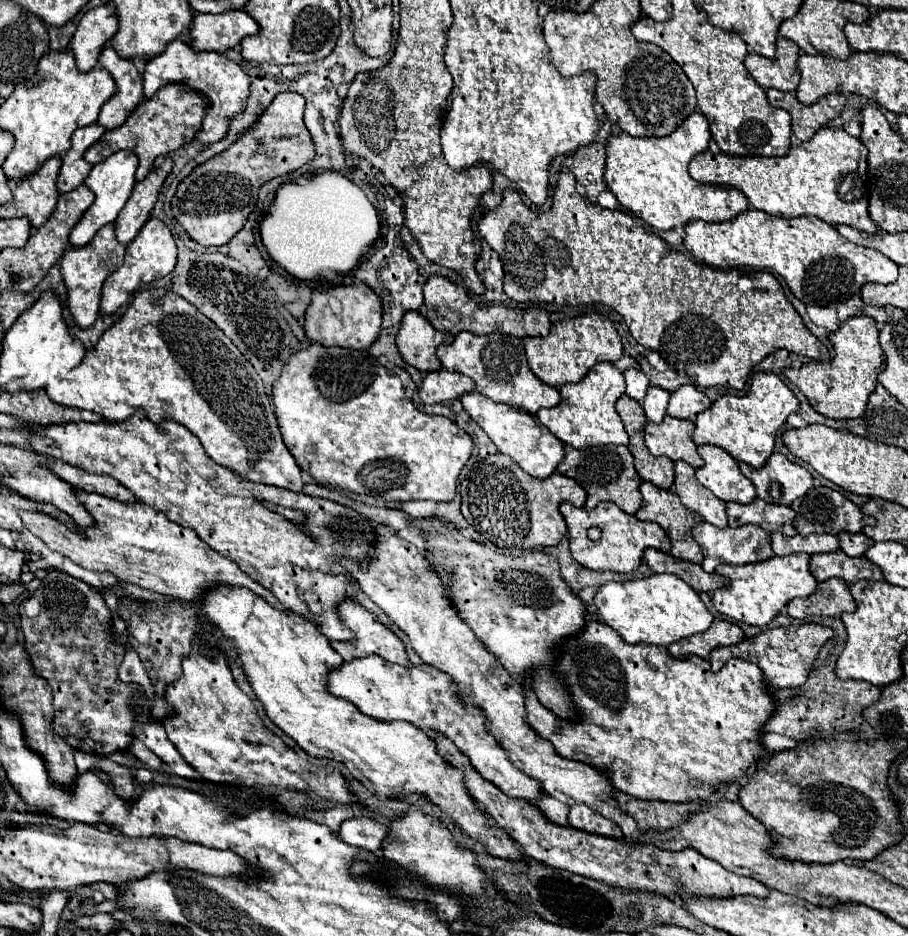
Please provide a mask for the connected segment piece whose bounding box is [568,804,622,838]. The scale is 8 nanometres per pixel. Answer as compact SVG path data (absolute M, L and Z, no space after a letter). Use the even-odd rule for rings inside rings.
M574 804L570 808L568 822L570 822L570 826L574 826L578 830L594 832L594 834L600 834L600 836L612 834L612 838L622 838L622 830L618 828L618 824L606 820L604 816L598 816L594 810L586 808L584 804Z

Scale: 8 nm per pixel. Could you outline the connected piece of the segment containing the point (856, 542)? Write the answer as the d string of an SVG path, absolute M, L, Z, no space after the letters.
M840 532L838 534L838 540L840 540L840 548L842 552L846 552L848 556L864 556L864 552L874 546L874 540L868 538L866 534L850 534L850 532Z

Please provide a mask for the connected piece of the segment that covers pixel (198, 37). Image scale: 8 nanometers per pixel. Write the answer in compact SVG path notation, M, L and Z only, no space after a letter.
M226 10L222 14L194 14L190 26L190 46L194 52L226 52L240 44L244 36L258 34L258 24L244 10Z

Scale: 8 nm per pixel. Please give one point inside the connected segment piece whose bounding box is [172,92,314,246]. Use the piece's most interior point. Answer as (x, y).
(277, 143)

